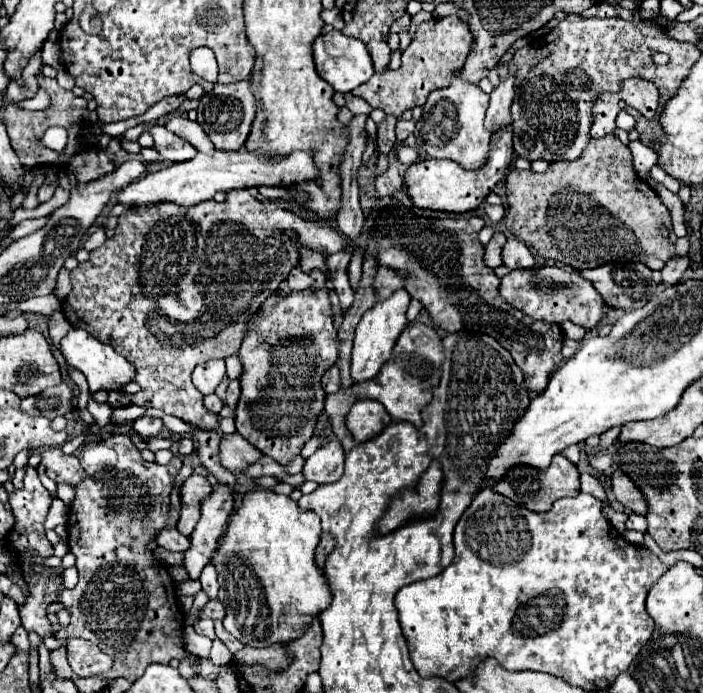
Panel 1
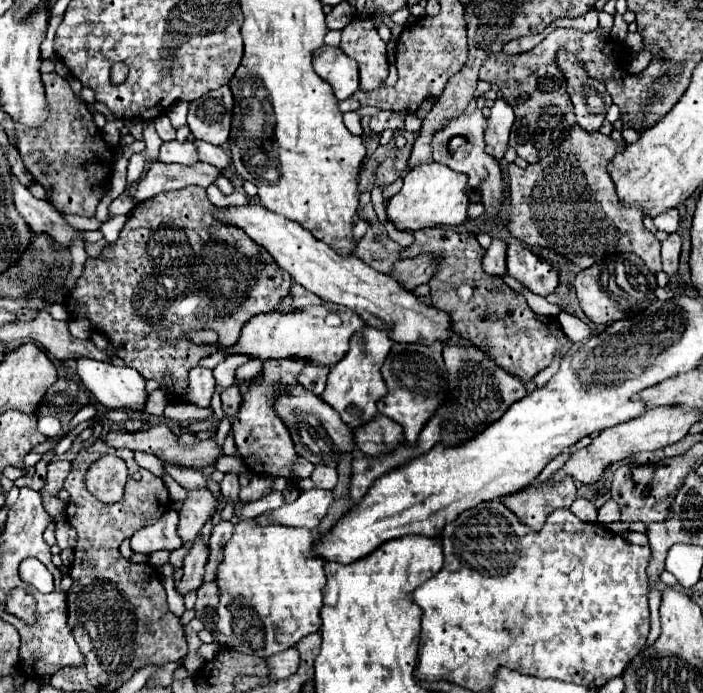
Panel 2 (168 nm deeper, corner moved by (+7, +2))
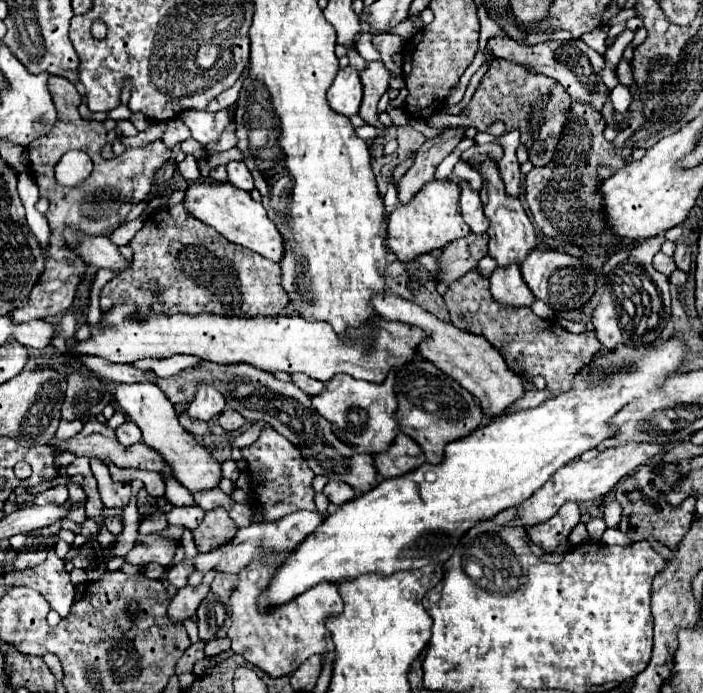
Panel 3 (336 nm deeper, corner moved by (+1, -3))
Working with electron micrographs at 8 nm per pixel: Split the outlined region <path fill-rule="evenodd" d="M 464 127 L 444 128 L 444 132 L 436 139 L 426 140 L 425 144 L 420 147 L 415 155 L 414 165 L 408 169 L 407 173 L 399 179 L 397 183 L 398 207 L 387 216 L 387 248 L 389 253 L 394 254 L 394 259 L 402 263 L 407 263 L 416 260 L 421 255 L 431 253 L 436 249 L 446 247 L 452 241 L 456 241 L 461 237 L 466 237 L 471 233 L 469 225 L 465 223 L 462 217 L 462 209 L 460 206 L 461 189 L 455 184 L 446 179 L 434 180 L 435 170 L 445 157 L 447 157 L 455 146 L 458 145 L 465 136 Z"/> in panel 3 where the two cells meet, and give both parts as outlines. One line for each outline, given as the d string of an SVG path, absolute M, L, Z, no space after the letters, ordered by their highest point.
M464 127L444 128L444 132L440 137L426 140L425 144L420 147L415 155L414 165L408 169L407 173L405 173L397 183L398 204L407 205L410 203L413 197L416 197L417 193L420 193L421 188L424 188L425 184L434 180L435 170L437 170L439 163L441 163L441 161L455 149L455 146L458 145L459 141L464 138L465 130L466 128Z
M446 179L433 180L421 188L420 193L407 205L398 207L387 216L387 248L394 259L402 263L416 260L421 255L446 247L452 241L466 237L471 233L469 225L462 217L460 206L461 189Z

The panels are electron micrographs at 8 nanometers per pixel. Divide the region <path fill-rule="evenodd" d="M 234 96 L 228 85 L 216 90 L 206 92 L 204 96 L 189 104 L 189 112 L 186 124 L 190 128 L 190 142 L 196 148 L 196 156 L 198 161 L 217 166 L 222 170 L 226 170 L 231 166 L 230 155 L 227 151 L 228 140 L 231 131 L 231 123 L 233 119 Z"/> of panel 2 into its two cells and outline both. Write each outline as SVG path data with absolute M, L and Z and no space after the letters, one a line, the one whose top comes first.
M226 85L191 102L186 124L192 137L227 148L234 114L233 98L231 89Z
M190 138L190 142L194 144L196 148L196 156L198 156L198 161L207 163L212 166L217 166L222 170L226 170L231 166L230 155L227 148L221 146L215 146L214 144L209 144L204 140L198 140L198 138Z

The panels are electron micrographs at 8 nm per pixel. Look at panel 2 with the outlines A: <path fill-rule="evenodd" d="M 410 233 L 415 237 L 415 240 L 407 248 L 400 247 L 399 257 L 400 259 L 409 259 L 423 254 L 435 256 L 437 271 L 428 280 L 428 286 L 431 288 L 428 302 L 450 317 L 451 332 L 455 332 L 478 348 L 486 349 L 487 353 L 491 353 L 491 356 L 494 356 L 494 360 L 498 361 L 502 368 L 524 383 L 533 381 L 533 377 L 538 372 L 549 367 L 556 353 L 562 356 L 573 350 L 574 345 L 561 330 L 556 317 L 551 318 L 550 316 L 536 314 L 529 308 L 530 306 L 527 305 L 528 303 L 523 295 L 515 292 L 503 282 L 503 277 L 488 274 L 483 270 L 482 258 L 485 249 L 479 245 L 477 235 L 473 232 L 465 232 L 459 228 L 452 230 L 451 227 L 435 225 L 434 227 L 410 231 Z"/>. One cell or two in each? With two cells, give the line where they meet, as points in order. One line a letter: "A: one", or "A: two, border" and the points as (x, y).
A: one

